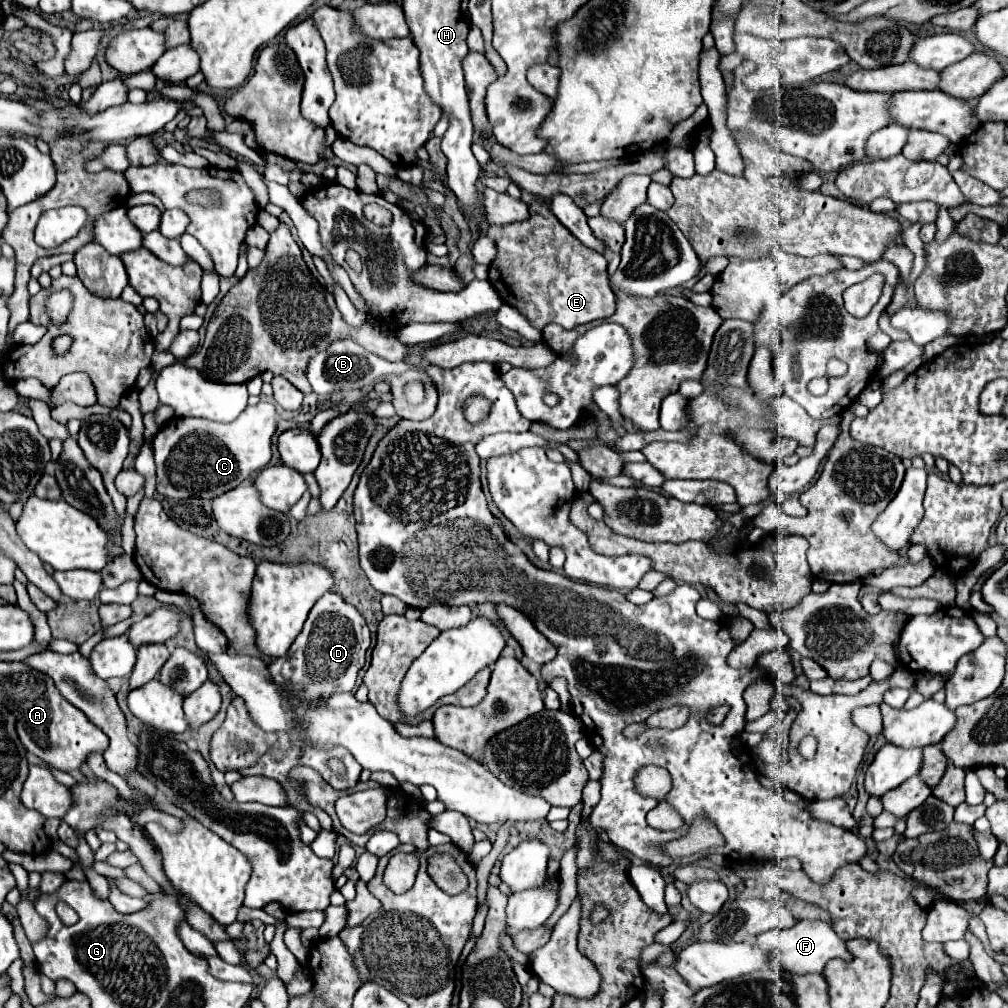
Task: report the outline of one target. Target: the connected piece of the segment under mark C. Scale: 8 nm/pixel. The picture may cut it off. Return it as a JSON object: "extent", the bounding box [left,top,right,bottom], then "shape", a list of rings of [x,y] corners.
{"extent":[153,402,277,498],"shape":[[[271,402],[247,406],[241,416],[229,424],[203,418],[173,418],[153,438],[157,464],[157,492],[167,498],[217,498],[243,480],[261,472],[273,456],[273,434],[277,430],[277,412]]]}

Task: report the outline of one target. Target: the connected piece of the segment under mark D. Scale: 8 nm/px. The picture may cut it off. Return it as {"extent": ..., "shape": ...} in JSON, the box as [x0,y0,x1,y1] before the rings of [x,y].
{"extent":[269,592,371,698],"shape":[[[325,592],[311,608],[309,618],[283,658],[269,664],[271,678],[285,682],[287,692],[301,698],[329,698],[329,694],[355,688],[357,672],[365,664],[365,652],[371,644],[365,618],[355,606],[349,606],[339,594]]]}

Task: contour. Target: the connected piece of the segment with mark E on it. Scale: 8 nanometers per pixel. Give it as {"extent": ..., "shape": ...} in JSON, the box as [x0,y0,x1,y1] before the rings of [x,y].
{"extent":[487,198,615,330],"shape":[[[535,198],[529,204],[529,212],[531,218],[523,220],[523,222],[513,222],[513,224],[505,224],[505,226],[489,226],[487,236],[493,238],[495,246],[497,246],[497,256],[489,266],[489,282],[495,284],[501,282],[503,286],[493,286],[497,292],[501,292],[503,296],[515,298],[517,302],[525,302],[525,304],[509,304],[515,306],[521,316],[533,324],[533,328],[543,330],[547,324],[559,324],[563,328],[575,328],[579,324],[587,324],[599,318],[609,318],[615,312],[615,294],[611,292],[609,284],[607,284],[607,262],[603,254],[597,254],[595,250],[589,250],[587,246],[583,246],[581,242],[577,242],[577,238],[573,238],[573,234],[569,234],[569,230],[557,220],[557,216],[553,216],[551,206],[545,200]]]}

